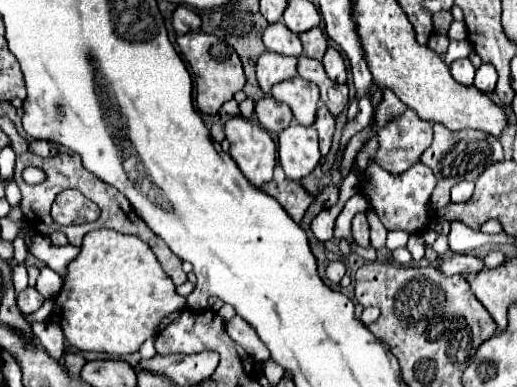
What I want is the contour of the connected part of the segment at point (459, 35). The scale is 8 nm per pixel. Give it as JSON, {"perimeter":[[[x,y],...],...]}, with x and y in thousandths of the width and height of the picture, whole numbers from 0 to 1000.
{"perimeter":[[[878,54],[874,70],[867,75],[867,101],[870,106],[894,106],[905,96],[905,80],[901,80],[901,65],[890,59],[890,54]]]}

